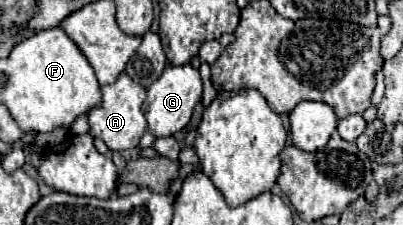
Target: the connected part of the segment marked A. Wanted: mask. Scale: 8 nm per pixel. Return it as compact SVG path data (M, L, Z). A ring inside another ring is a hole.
M125 72L117 78L115 84L109 84L109 86L103 86L101 88L103 92L103 102L99 108L93 108L87 118L89 118L89 126L91 126L91 136L95 138L101 138L109 150L129 150L129 148L135 148L139 146L139 140L141 136L145 134L147 130L147 120L141 112L141 106L145 102L145 96L147 96L147 90L139 84L139 82L133 82Z

